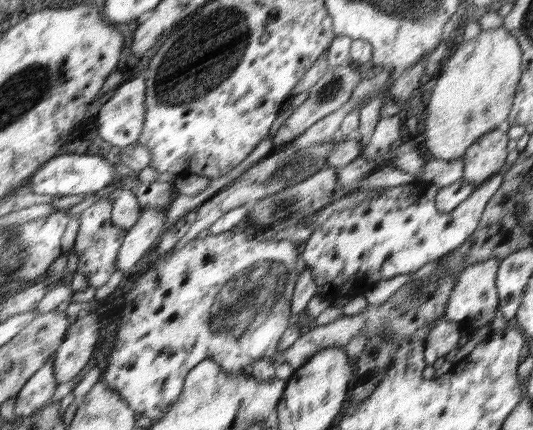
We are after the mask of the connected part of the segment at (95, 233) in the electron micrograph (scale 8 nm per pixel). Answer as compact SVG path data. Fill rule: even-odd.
M111 198L101 199L79 214L80 227L78 227L78 235L76 235L73 246L80 259L77 273L88 276L89 286L94 288L104 285L110 276L118 271L116 270L116 259L119 258L120 246L123 245L123 240L127 236L126 230L112 223L112 205Z

